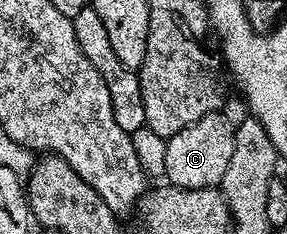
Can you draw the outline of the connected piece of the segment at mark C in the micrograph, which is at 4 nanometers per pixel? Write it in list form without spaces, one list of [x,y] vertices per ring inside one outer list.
[[[223,112],[211,113],[190,127],[182,127],[178,135],[167,138],[165,171],[163,176],[167,184],[183,189],[210,189],[219,186],[226,175],[226,167],[234,156],[236,130],[233,122],[224,118]]]

